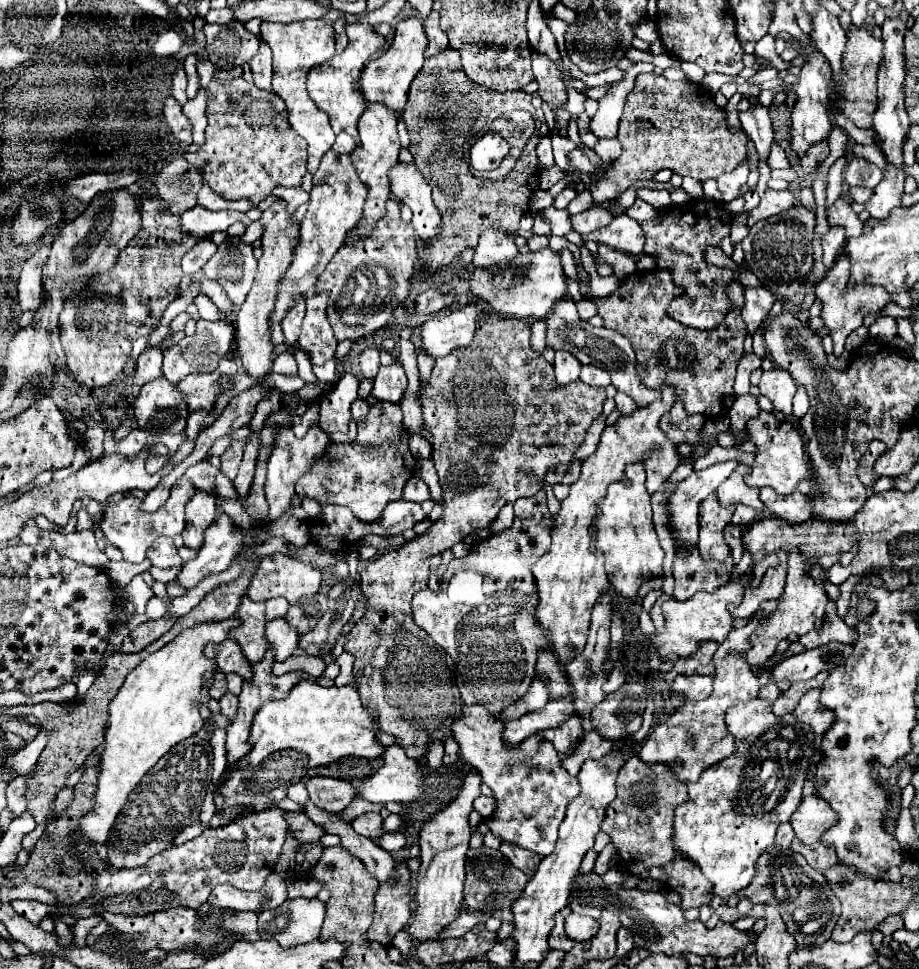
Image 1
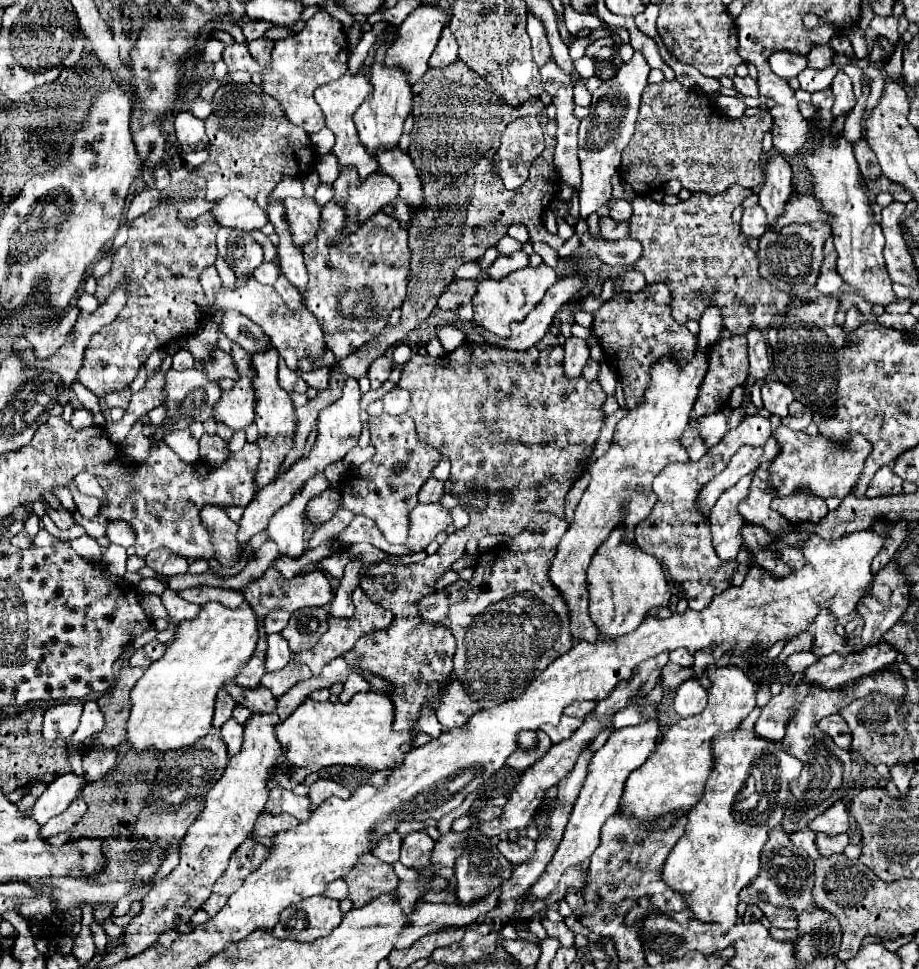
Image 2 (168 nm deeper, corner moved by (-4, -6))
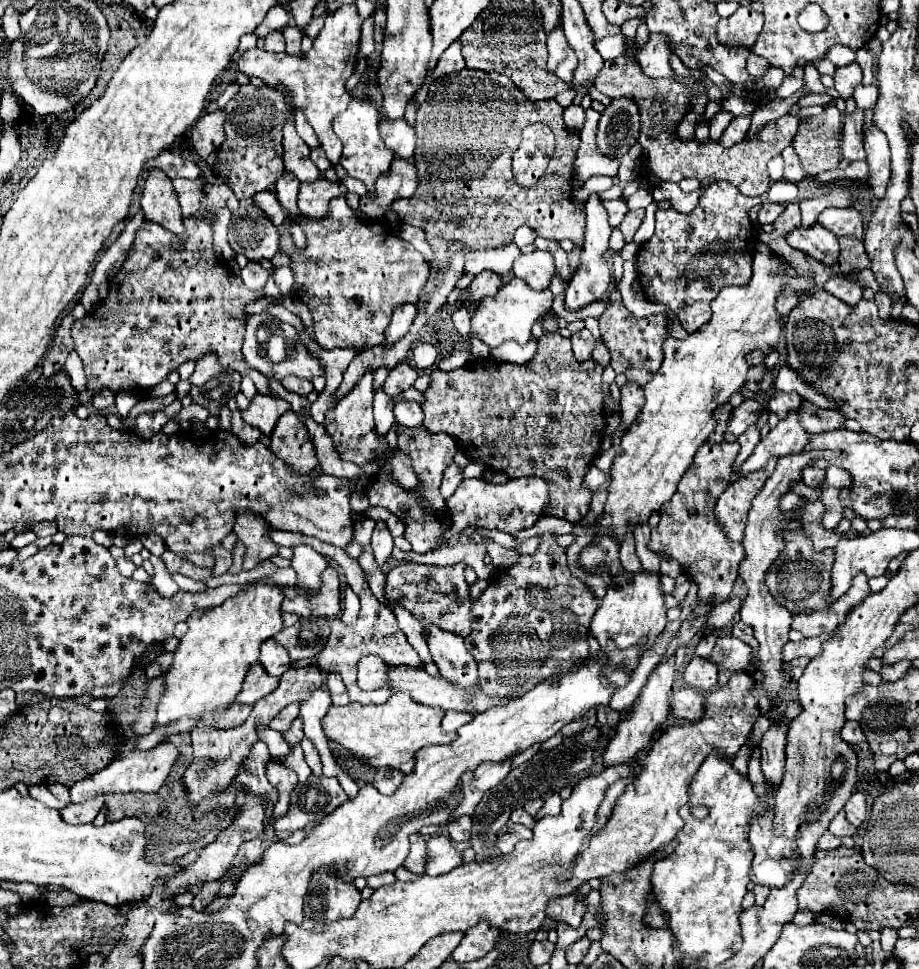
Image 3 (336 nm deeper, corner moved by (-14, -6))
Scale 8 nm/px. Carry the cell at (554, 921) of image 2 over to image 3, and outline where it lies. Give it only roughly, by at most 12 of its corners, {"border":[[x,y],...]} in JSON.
{"border":[[577,890],[547,904],[553,922],[577,928],[585,914],[583,898]]}

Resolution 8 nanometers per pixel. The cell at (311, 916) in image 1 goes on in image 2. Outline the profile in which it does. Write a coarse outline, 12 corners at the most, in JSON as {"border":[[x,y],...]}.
{"border":[[311,896],[289,906],[277,938],[313,942],[341,922],[339,900]]}

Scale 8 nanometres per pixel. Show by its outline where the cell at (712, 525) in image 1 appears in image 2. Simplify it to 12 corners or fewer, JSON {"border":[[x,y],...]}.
{"border":[[753,474],[725,490],[709,514],[713,546],[723,562],[743,546],[737,504]]}

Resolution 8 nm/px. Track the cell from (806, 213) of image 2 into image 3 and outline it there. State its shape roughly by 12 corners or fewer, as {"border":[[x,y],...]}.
{"border":[[827,208],[819,224],[839,236],[863,240],[855,208]]}

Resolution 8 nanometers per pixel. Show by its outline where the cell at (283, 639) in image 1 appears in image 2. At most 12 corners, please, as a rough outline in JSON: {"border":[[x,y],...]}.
{"border":[[269,634],[267,672],[289,664],[293,652],[281,634]]}

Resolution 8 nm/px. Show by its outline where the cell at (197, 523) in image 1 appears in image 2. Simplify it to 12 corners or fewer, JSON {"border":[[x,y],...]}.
{"border":[[203,506],[215,558],[231,566],[241,554],[239,526],[219,506]]}

